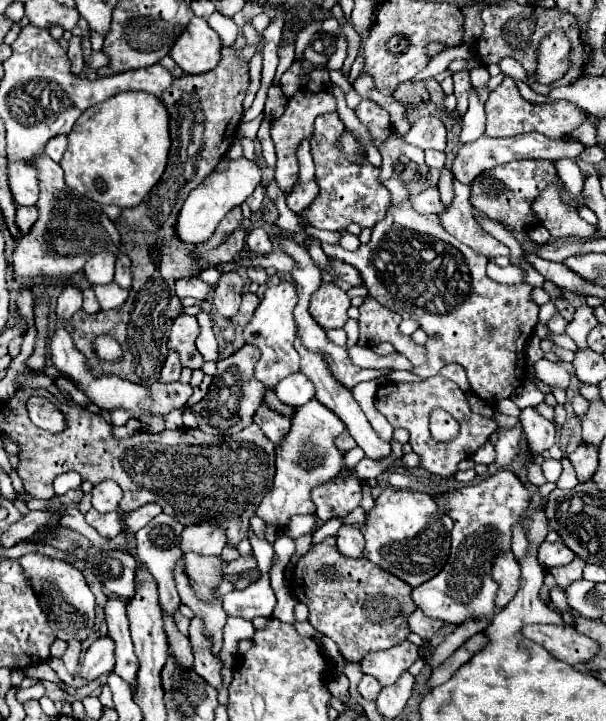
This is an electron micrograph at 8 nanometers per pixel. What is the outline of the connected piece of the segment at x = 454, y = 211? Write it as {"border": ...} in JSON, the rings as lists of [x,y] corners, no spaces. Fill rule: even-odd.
{"border":[[[454,180],[454,190],[456,190],[456,198],[452,202],[452,206],[438,214],[442,228],[452,234],[454,238],[458,238],[460,242],[464,242],[466,246],[470,246],[474,252],[484,254],[486,258],[496,258],[498,256],[510,256],[510,248],[502,242],[492,238],[488,232],[482,232],[476,222],[474,216],[470,212],[470,186],[460,184]]]}

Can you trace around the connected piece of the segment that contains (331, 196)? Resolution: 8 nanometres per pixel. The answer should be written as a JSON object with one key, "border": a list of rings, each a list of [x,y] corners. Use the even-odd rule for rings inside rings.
{"border":[[[336,112],[320,114],[314,128],[312,156],[316,164],[316,182],[320,192],[302,215],[310,226],[321,230],[346,230],[350,224],[372,228],[386,216],[386,210],[390,208],[390,192],[378,180],[380,168],[372,166],[366,158],[362,158],[360,162],[350,162],[346,158],[338,144],[344,132],[344,124],[340,122]]]}

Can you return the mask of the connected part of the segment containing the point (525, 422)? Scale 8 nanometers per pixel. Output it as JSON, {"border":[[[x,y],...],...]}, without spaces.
{"border":[[[528,406],[528,408],[522,410],[520,422],[522,422],[524,434],[528,438],[530,452],[534,456],[546,452],[554,444],[554,440],[556,440],[556,424],[542,418],[542,414],[534,406]]]}

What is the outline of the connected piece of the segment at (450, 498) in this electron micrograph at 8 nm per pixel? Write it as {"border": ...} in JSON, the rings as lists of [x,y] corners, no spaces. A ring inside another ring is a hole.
{"border":[[[498,470],[486,476],[480,484],[462,486],[458,490],[442,492],[434,498],[438,510],[454,520],[452,548],[446,566],[432,580],[412,590],[412,600],[430,618],[464,624],[466,620],[490,618],[494,614],[494,600],[498,584],[492,578],[492,566],[498,554],[512,546],[512,526],[524,520],[524,512],[532,504],[532,494],[510,470]]]}

